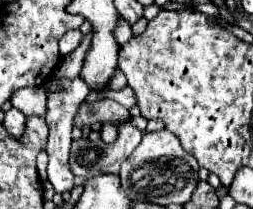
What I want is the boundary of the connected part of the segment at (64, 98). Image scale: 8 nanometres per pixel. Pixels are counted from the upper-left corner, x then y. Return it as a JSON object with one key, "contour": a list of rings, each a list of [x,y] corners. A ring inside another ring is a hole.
{"contour":[[[81,77],[79,79],[59,79],[59,81],[53,81],[53,85],[51,85],[51,93],[47,99],[47,115],[45,115],[47,125],[49,125],[47,179],[51,181],[51,185],[55,187],[57,193],[65,193],[65,191],[71,191],[75,187],[75,183],[73,183],[75,175],[71,173],[71,167],[69,167],[71,129],[73,129],[73,117],[89,93],[91,93],[91,87],[87,87],[87,83]]]}

